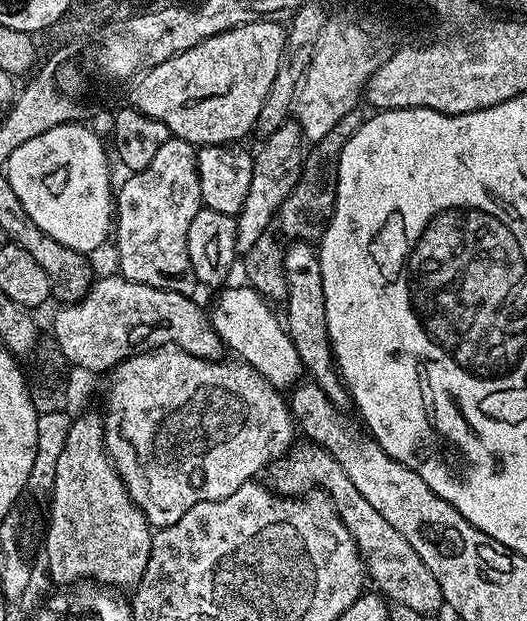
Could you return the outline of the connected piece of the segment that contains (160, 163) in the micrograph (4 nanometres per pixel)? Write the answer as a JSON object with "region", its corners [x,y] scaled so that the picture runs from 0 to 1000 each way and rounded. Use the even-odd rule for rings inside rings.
{"region":[[[323,219],[296,243],[288,262],[273,275],[247,279],[233,295],[231,306],[220,311],[220,354],[213,362],[213,388],[224,393],[222,438],[243,452],[256,452],[281,462],[311,469],[366,473],[372,465],[364,424],[357,417],[357,366],[372,353],[378,337],[385,335],[376,287],[376,240],[349,224]]]}

